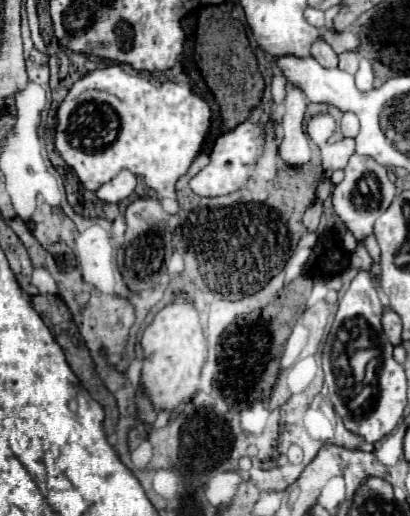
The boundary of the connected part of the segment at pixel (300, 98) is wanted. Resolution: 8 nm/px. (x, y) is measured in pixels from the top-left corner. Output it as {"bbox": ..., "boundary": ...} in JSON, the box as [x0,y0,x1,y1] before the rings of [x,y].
{"bbox":[280,89,310,165],"boundary":[[[298,89],[288,91],[286,113],[280,121],[280,155],[290,165],[302,165],[310,159],[310,139],[302,129],[306,103],[306,97]]]}

